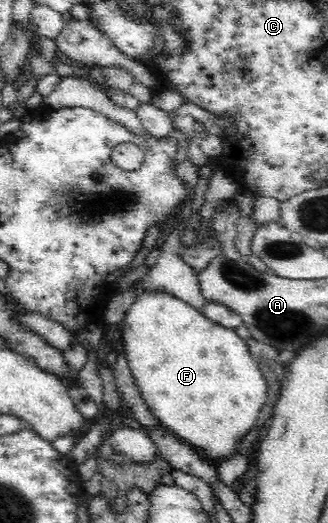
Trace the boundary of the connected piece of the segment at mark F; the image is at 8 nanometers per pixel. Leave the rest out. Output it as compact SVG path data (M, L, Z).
M162 292L138 295L126 311L120 329L128 365L154 418L170 432L186 439L196 452L212 464L218 465L233 457L266 406L269 389L248 344L237 331L210 321L202 311Z

